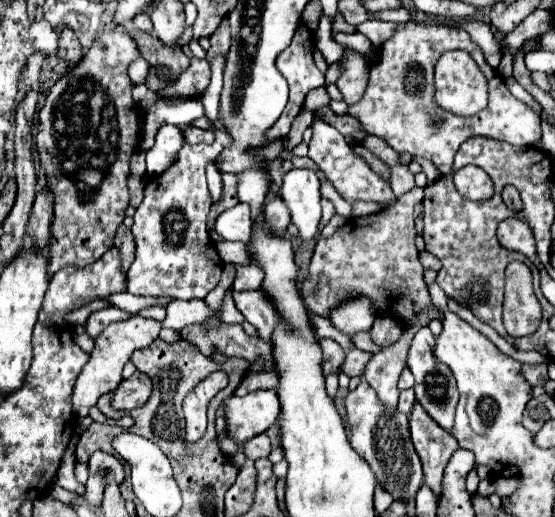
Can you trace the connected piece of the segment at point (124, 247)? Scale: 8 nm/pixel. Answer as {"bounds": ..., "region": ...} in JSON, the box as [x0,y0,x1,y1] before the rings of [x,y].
{"bounds":[115,224,135,272],"region":[[[121,224],[121,228],[117,228],[115,248],[117,248],[119,254],[121,254],[121,270],[127,272],[129,266],[133,264],[133,260],[135,260],[135,240],[133,240],[131,230],[125,228],[123,224]]]}

